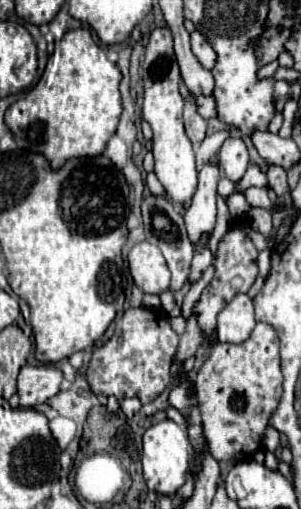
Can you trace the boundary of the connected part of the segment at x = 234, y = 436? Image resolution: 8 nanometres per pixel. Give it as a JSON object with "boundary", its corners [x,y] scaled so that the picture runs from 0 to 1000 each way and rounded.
{"boundary":[[[854,635],[834,662],[794,678],[714,674],[648,741],[648,772],[668,800],[674,847],[694,890],[721,906],[821,906],[860,882],[900,815],[940,772],[927,717],[927,662],[887,635]]]}

